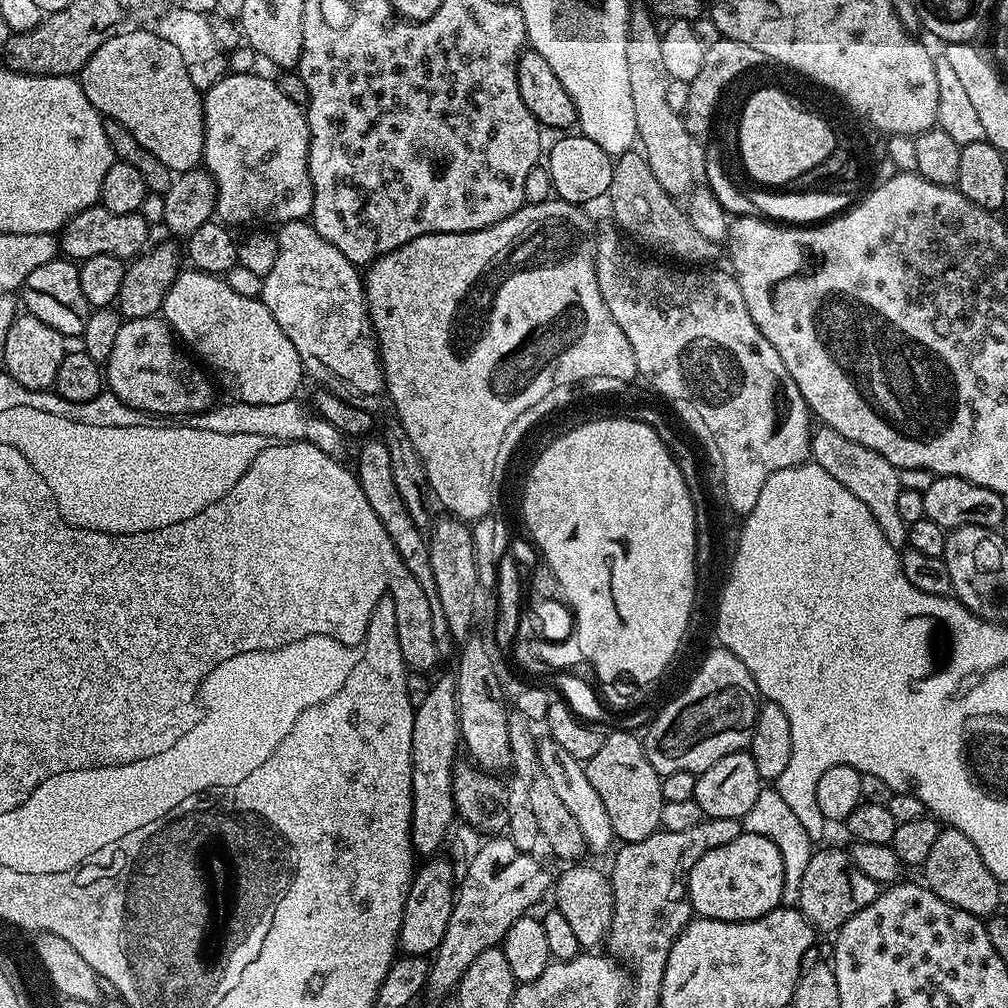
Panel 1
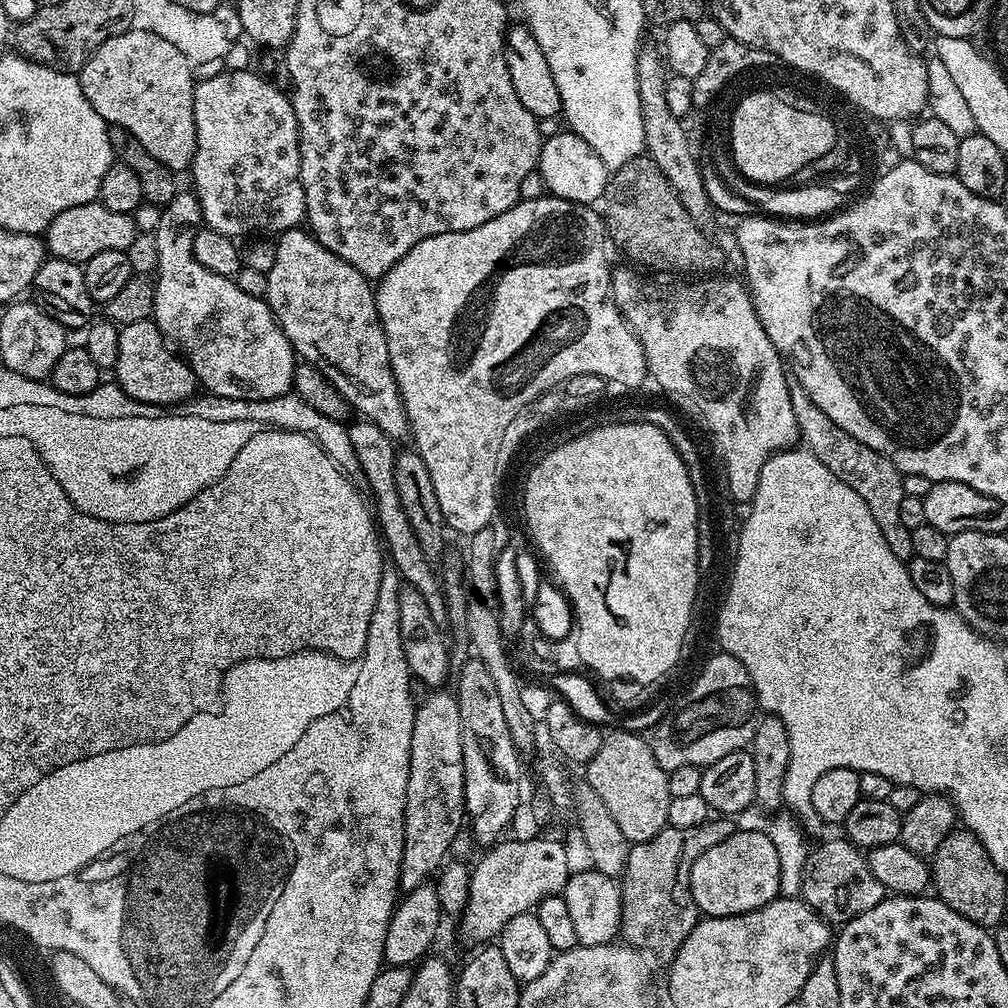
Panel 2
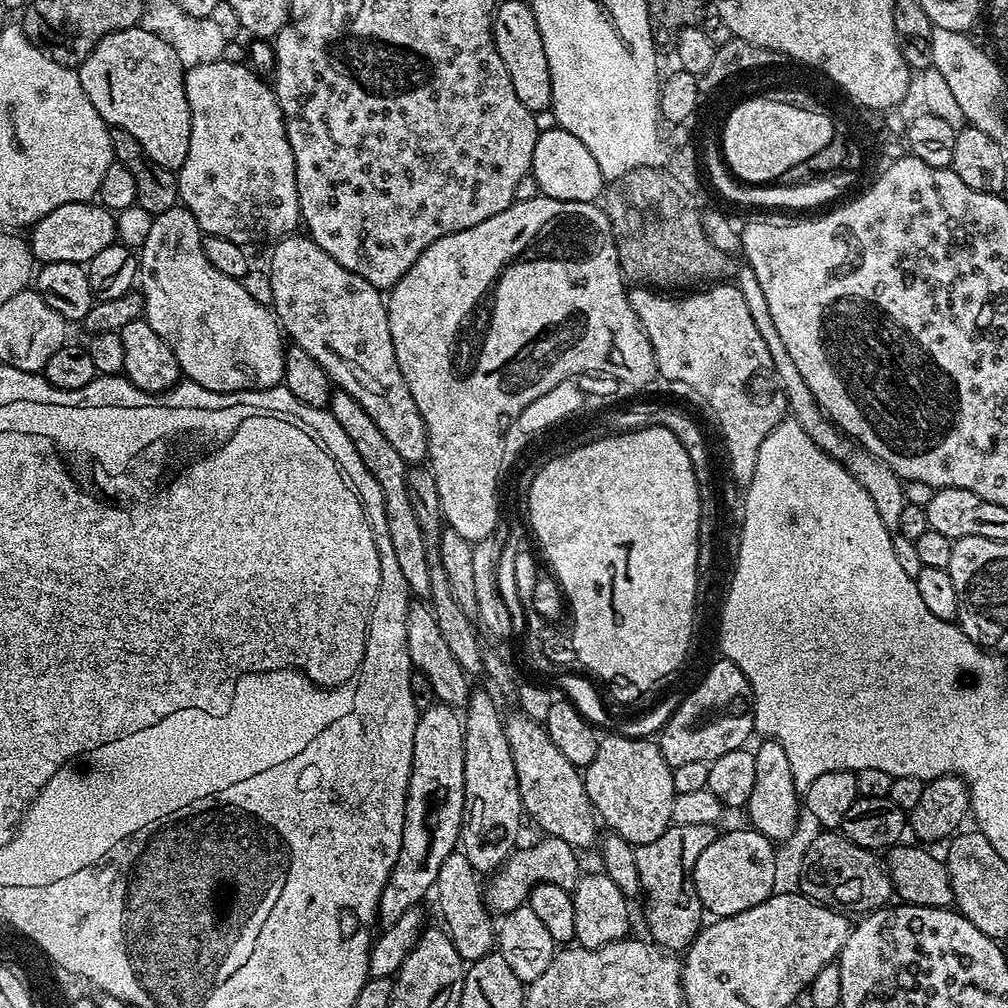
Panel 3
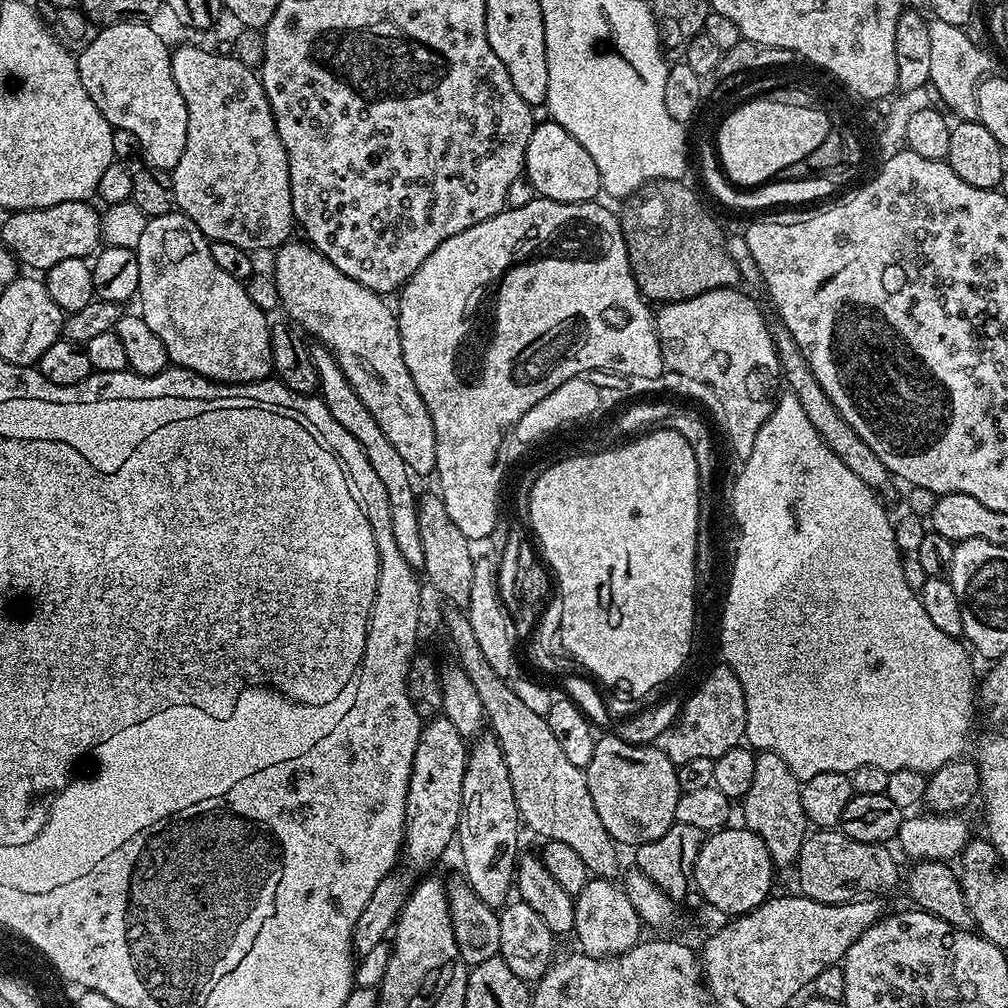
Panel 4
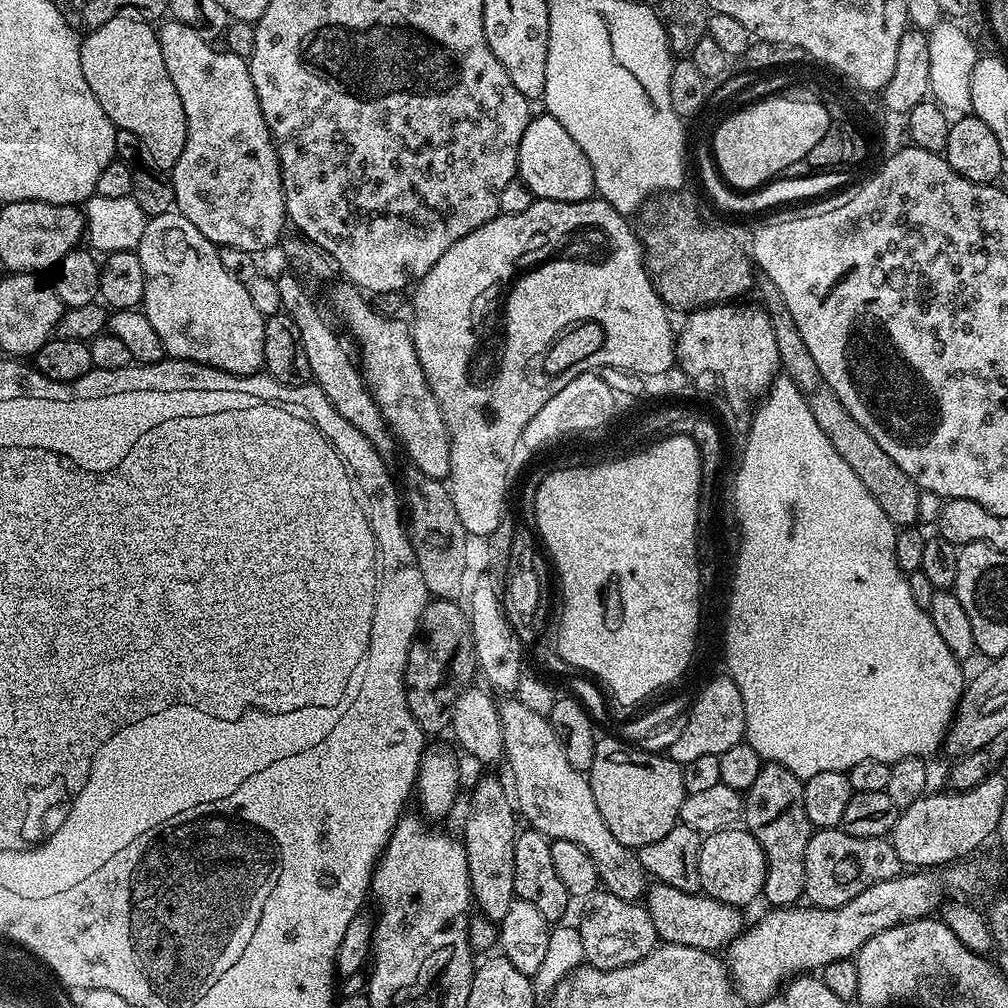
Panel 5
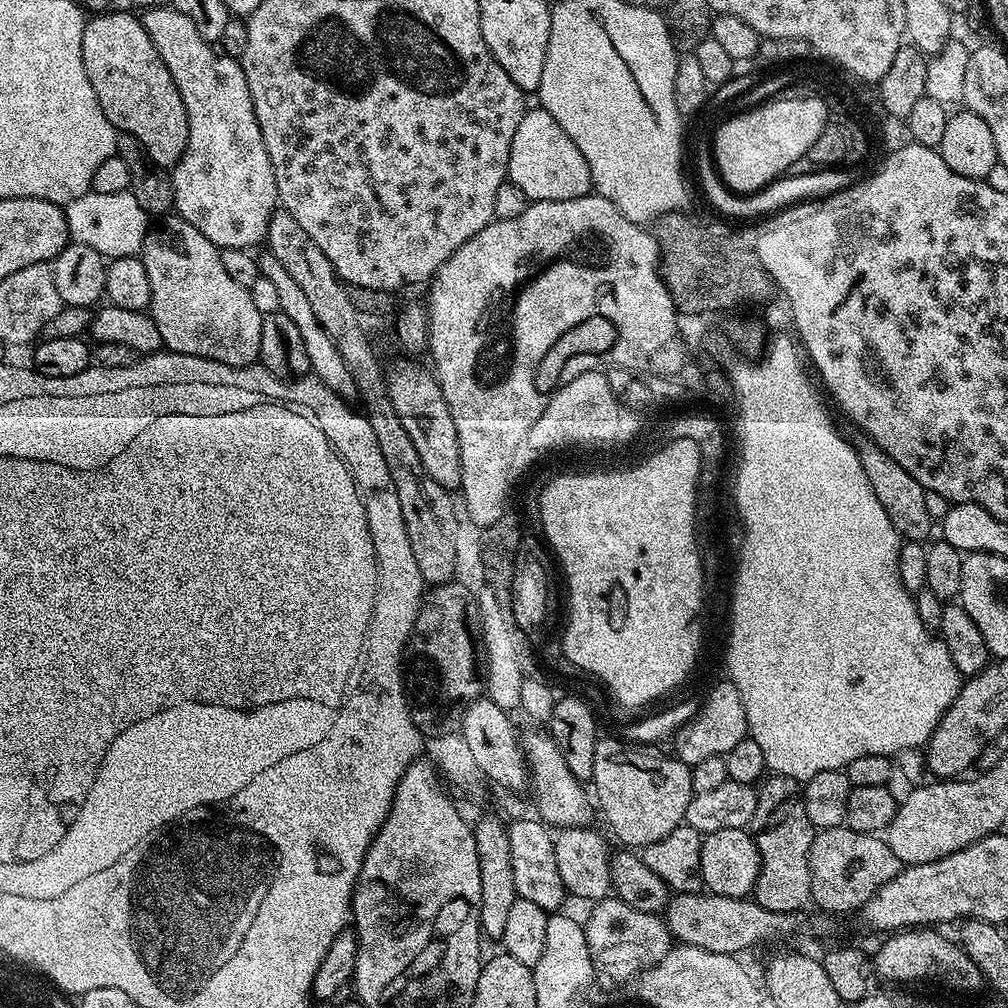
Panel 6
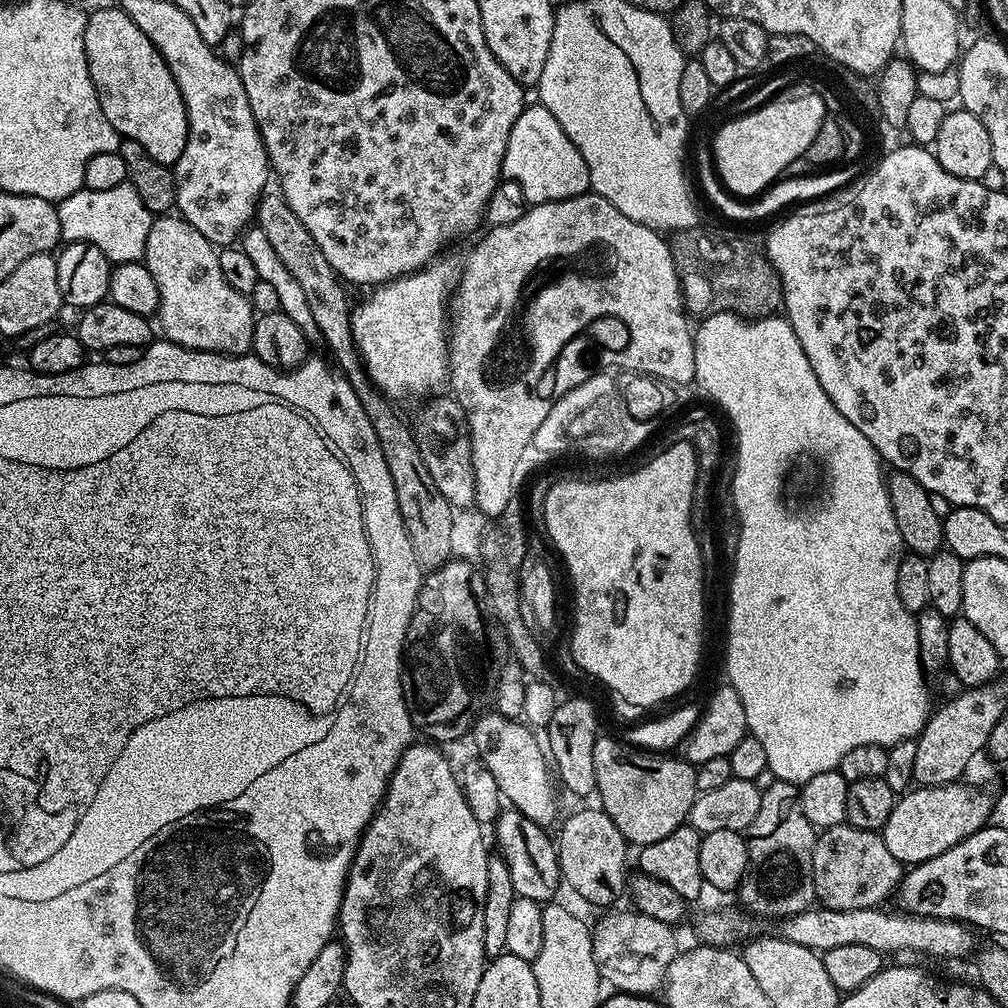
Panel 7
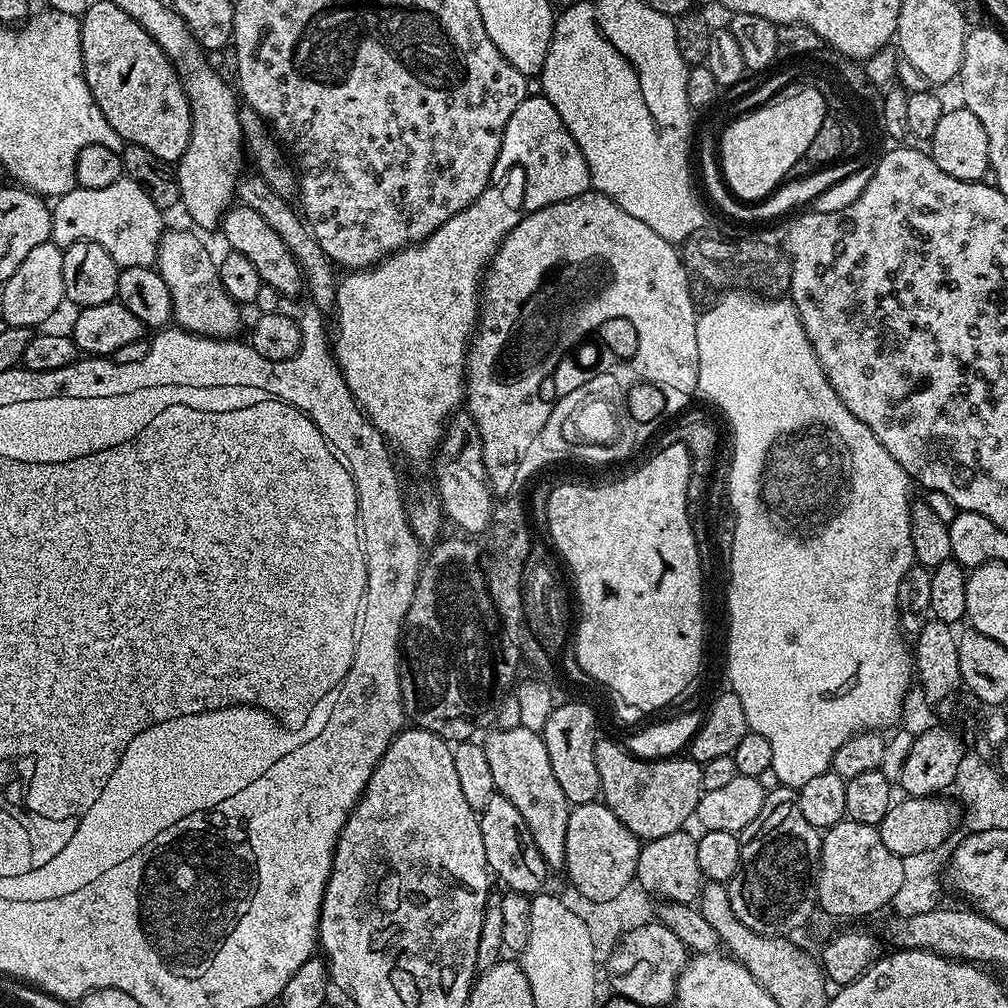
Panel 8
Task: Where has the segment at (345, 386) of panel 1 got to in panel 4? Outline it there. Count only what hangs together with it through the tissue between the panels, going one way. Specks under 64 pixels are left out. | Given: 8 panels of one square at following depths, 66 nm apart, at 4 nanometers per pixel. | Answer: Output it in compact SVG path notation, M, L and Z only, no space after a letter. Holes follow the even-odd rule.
M307 242L281 244L275 249L274 256L274 277L280 304L283 310L285 308L288 311L287 319L335 356L338 366L342 366L342 374L346 374L346 382L350 382L350 386L354 386L354 394L358 394L358 398L366 402L366 410L374 414L374 422L382 426L382 434L386 434L386 438L394 442L398 455L402 457L402 462L406 462L409 472L417 477L431 477L436 470L434 422L430 418L430 410L426 410L426 402L422 402L422 394L418 394L418 386L414 386L414 378L410 378L410 370L406 370L396 313L390 304L388 308L387 302L384 301L387 299L381 293L362 286L362 282L354 282L354 278L342 274L342 270L338 270L334 262L330 262Z

